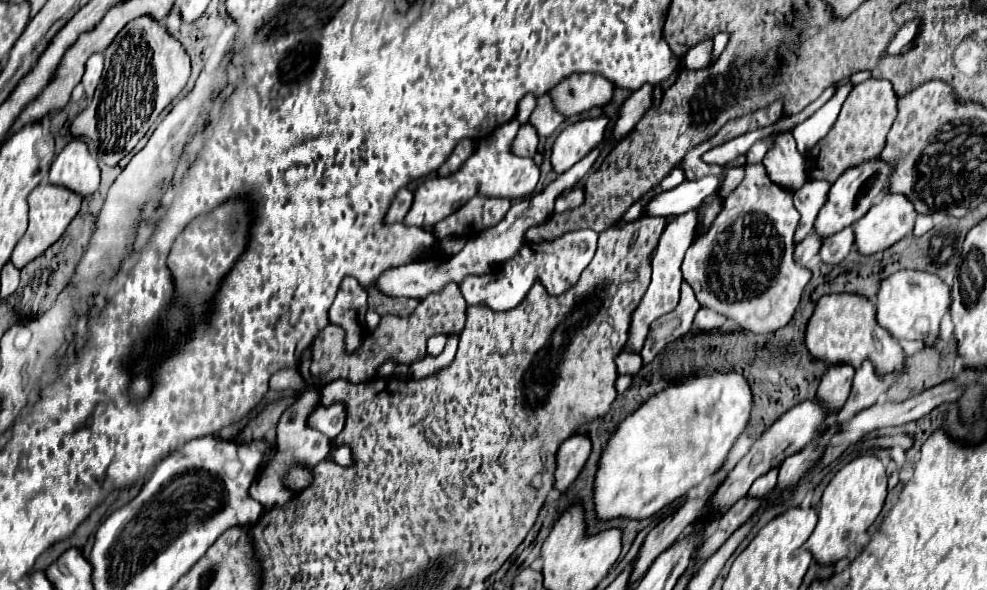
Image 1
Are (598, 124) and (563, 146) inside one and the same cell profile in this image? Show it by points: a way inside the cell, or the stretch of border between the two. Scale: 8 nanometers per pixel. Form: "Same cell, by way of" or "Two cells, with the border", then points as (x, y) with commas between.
Same cell, by way of (583, 126)

